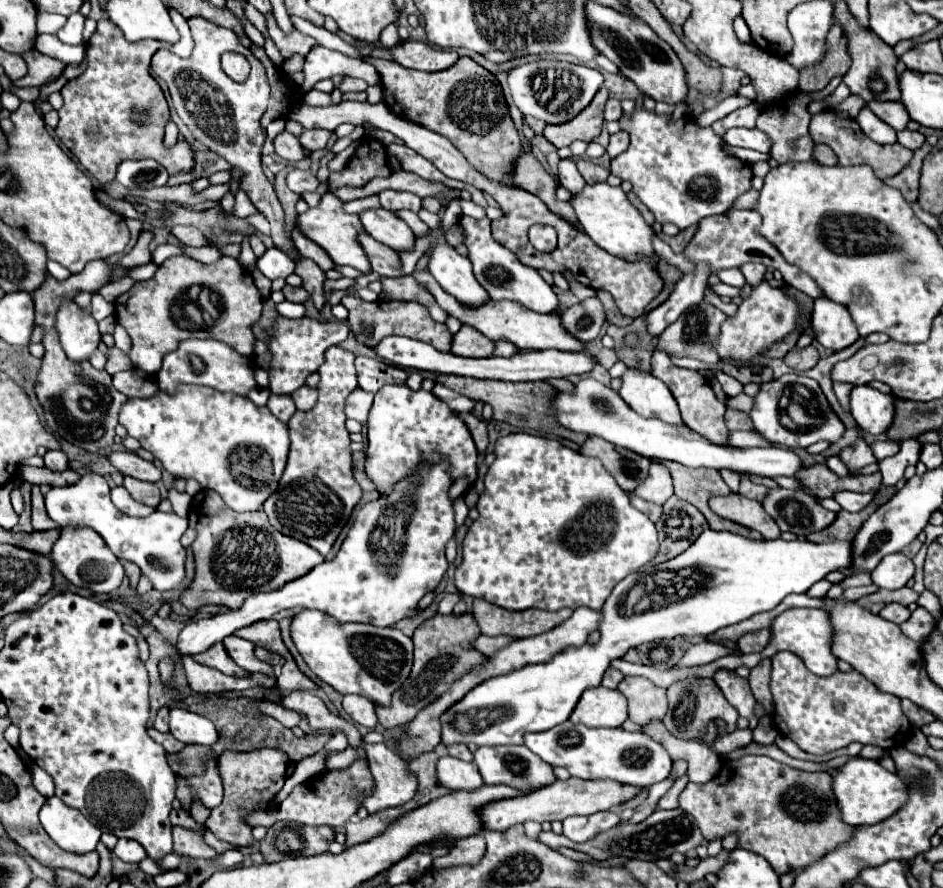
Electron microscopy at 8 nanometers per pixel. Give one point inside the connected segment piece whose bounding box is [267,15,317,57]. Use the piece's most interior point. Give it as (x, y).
(295, 42)

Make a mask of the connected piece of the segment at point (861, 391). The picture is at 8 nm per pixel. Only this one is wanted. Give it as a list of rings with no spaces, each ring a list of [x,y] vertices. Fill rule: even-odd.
[[[869,385],[855,387],[851,391],[851,415],[857,425],[871,433],[881,435],[889,429],[895,413],[895,399],[893,395],[885,395]]]

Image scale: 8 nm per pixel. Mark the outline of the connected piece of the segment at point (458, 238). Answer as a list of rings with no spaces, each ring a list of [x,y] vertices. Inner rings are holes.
[[[459,223],[447,229],[447,233],[445,233],[445,241],[447,241],[449,245],[453,245],[453,247],[463,245],[463,229],[461,229]]]

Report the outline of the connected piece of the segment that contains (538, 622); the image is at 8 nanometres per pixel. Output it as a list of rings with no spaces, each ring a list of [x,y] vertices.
[[[485,599],[473,601],[473,615],[483,635],[511,635],[511,637],[533,637],[551,631],[559,623],[571,617],[571,609],[561,609],[557,613],[529,609],[529,611],[509,611],[493,605]]]

